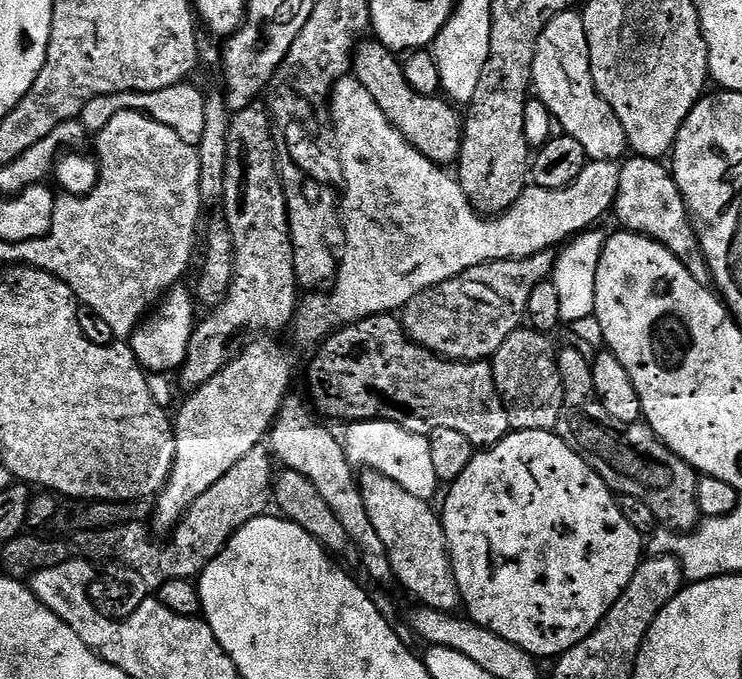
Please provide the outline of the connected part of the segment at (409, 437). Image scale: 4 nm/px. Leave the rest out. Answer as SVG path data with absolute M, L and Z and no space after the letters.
M357 420L347 425L348 433L342 436L344 453L353 466L380 472L386 478L398 482L402 490L410 490L418 498L433 499L438 481L434 474L434 461L430 458L430 442L427 436L419 436L400 424L389 420Z

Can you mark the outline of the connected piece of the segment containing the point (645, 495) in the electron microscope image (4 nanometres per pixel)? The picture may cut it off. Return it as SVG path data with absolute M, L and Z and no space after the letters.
M564 346L559 349L558 359L564 383L564 397L562 398L562 414L554 429L556 435L562 438L562 442L566 442L566 446L570 446L579 456L583 456L584 461L599 474L602 482L612 489L613 493L620 496L633 496L646 502L646 506L654 510L657 521L663 527L670 528L674 532L692 531L702 519L700 508L696 504L696 481L698 479L696 469L682 458L675 456L654 434L654 430L647 422L623 424L610 418L610 414L606 414L594 390L592 360L585 353L576 348Z

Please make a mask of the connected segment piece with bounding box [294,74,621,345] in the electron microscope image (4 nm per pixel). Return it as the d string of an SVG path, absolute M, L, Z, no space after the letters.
M349 74L342 77L332 88L330 97L330 109L331 108L333 110L332 126L334 128L334 140L338 148L338 158L346 186L346 194L343 193L340 206L341 229L344 239L334 281L336 293L334 293L333 296L320 296L324 294L309 295L312 297L305 303L303 301L297 309L297 313L294 317L294 329L296 328L297 338L304 344L313 343L312 345L315 345L330 336L333 330L343 327L345 324L352 324L356 320L365 320L368 316L383 316L385 314L399 313L414 297L418 294L422 294L426 289L438 286L442 282L446 282L455 276L461 276L463 272L479 264L488 264L492 260L521 260L522 258L533 256L539 252L547 252L555 249L557 246L563 245L565 242L579 236L580 233L589 231L593 226L599 225L596 223L598 223L604 215L609 215L609 213L613 211L613 204L619 190L621 165L614 160L589 160L588 164L582 170L582 174L578 174L578 178L570 186L566 186L565 188L538 188L529 186L524 189L524 193L518 198L518 202L514 202L512 206L504 209L503 212L489 218L487 215L476 211L476 207L466 198L466 194L462 190L459 181L453 175L451 177L447 173L449 172L447 169L444 169L441 165L435 164L432 160L426 158L390 123L389 119L386 118L385 112L378 106L378 102L376 102L374 97L370 94L370 90L367 90L362 82L358 82L355 75Z

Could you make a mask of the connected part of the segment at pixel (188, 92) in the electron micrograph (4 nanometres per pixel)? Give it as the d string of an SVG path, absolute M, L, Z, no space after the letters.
M181 82L174 86L166 86L166 90L153 92L119 92L106 94L86 102L79 114L79 121L89 133L95 134L104 129L110 118L119 112L144 112L146 115L170 126L172 130L187 144L199 145L202 134L206 130L206 96L192 85L192 82Z

